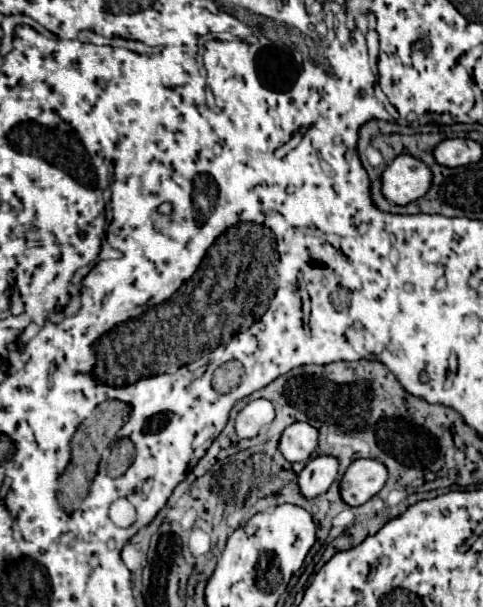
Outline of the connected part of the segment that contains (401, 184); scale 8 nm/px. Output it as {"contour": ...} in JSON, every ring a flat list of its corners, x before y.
{"contour":[[409,154,397,156,383,172,383,196,395,204,409,204,431,188,429,166]]}

